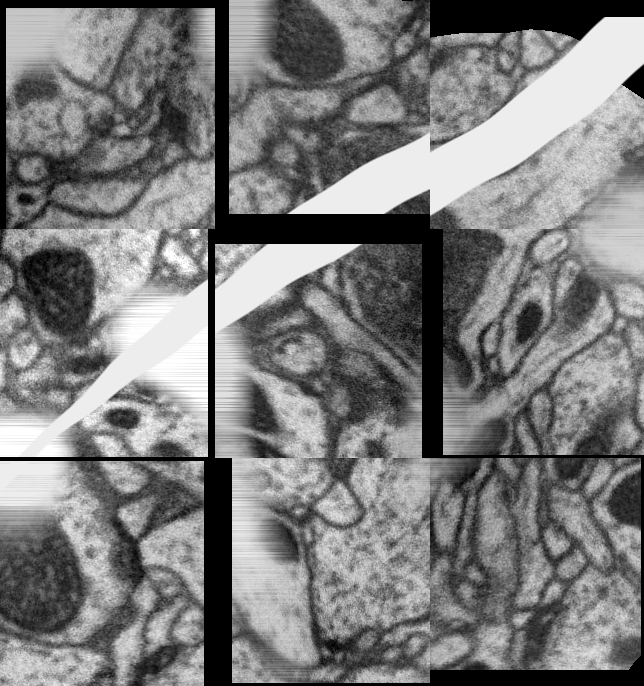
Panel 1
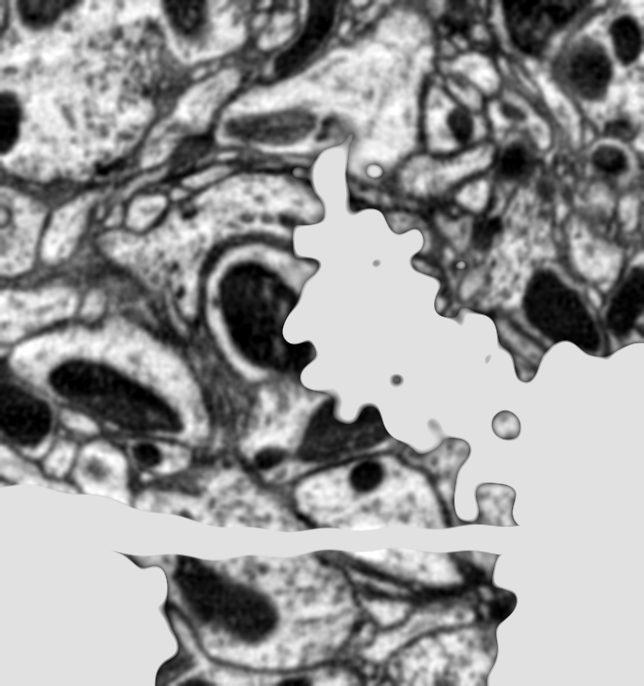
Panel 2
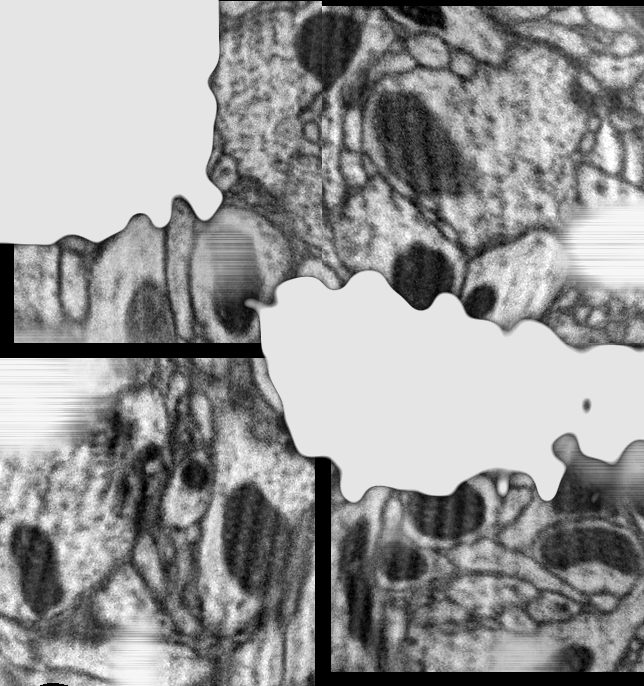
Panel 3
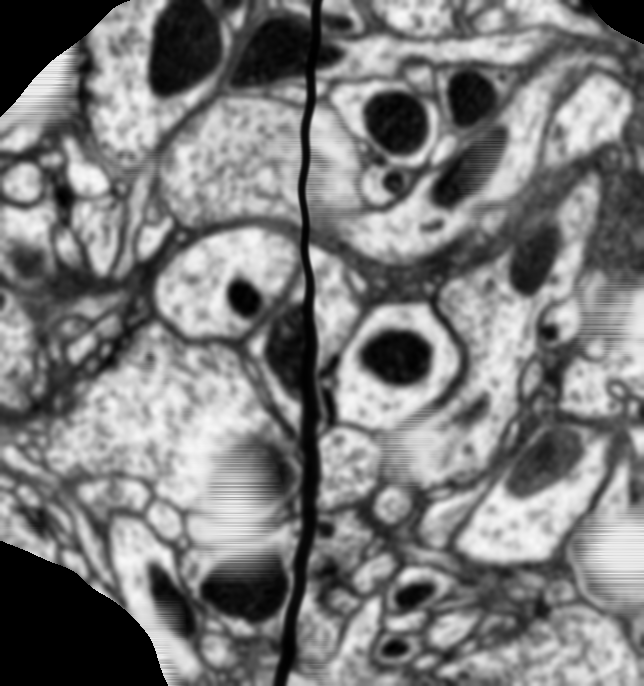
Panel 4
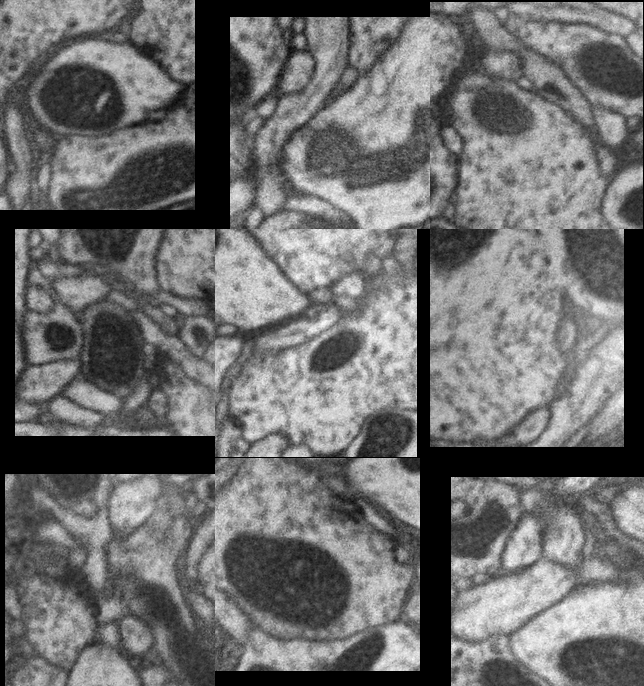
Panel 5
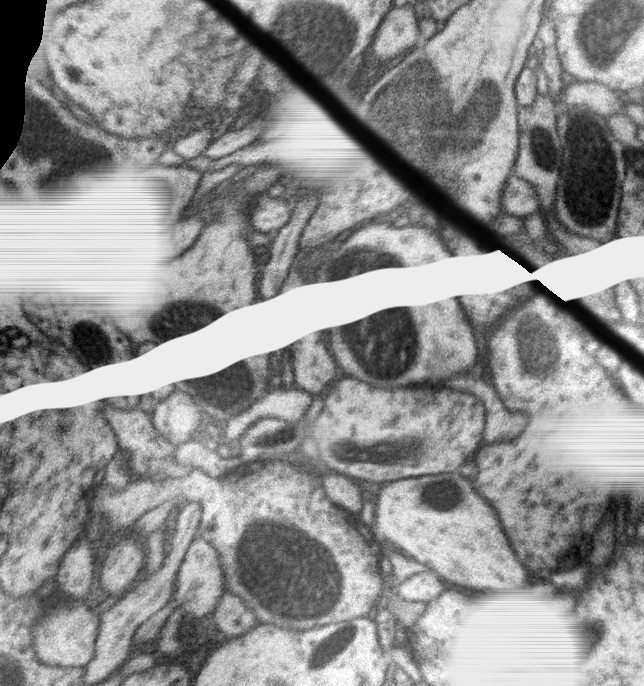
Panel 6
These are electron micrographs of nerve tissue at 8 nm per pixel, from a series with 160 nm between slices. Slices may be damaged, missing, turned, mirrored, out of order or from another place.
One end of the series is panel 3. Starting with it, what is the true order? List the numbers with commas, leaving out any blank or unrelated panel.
3, 4, 2, 5, 6, 1

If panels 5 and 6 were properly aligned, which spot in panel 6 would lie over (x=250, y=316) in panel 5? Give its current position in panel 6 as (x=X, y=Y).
(x=463, y=573)

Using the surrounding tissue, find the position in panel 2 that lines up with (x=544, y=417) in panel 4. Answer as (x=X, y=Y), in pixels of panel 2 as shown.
(x=218, y=156)

